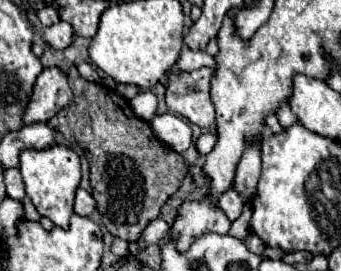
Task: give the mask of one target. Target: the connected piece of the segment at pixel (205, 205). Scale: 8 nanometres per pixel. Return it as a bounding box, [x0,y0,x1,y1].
[171,200,231,254]

